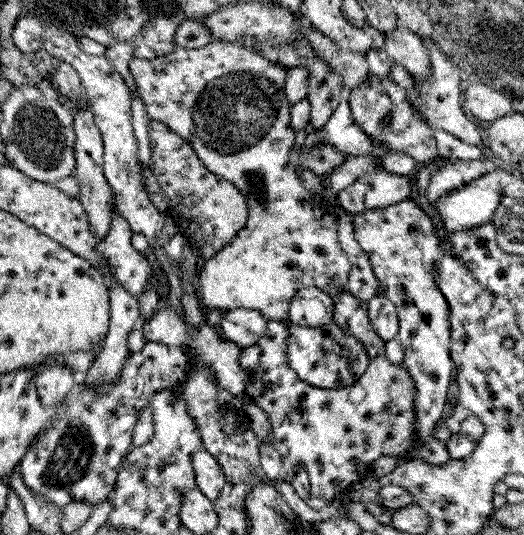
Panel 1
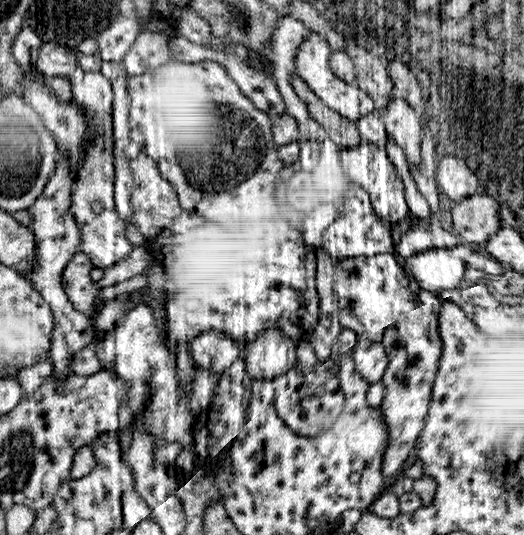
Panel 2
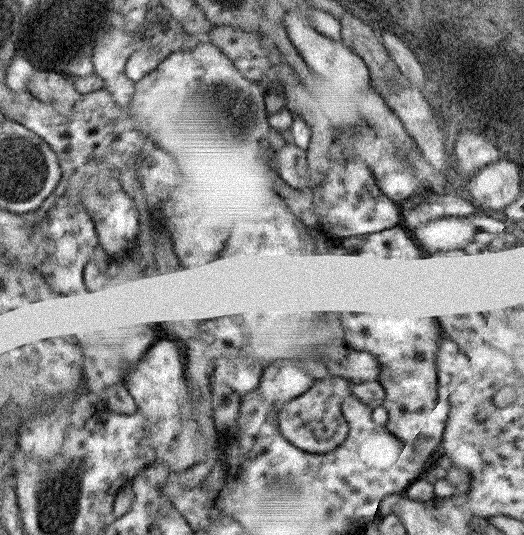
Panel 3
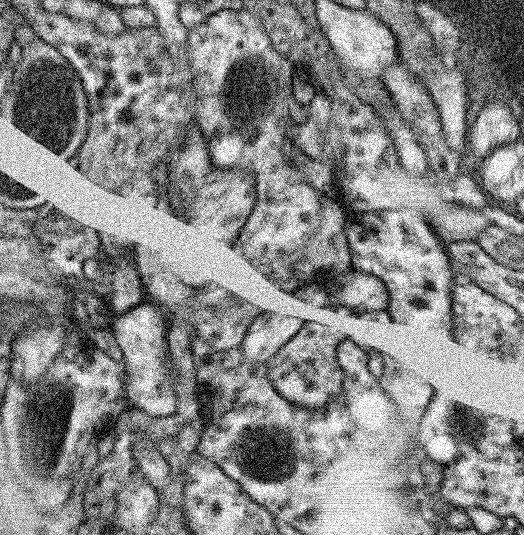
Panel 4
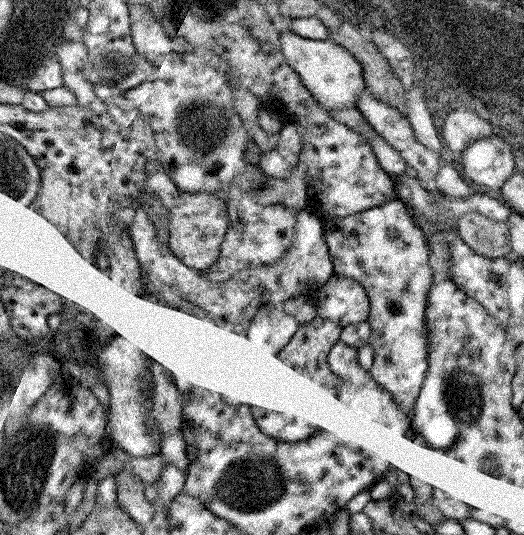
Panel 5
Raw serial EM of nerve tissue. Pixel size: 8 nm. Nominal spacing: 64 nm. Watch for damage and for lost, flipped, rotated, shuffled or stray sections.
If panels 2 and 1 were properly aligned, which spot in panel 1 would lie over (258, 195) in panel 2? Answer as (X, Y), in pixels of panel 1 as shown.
(269, 154)

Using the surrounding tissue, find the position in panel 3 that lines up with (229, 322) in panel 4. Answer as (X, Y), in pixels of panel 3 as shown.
(244, 362)

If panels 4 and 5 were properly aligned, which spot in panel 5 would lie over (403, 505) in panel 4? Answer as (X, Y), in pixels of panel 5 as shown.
(396, 515)

